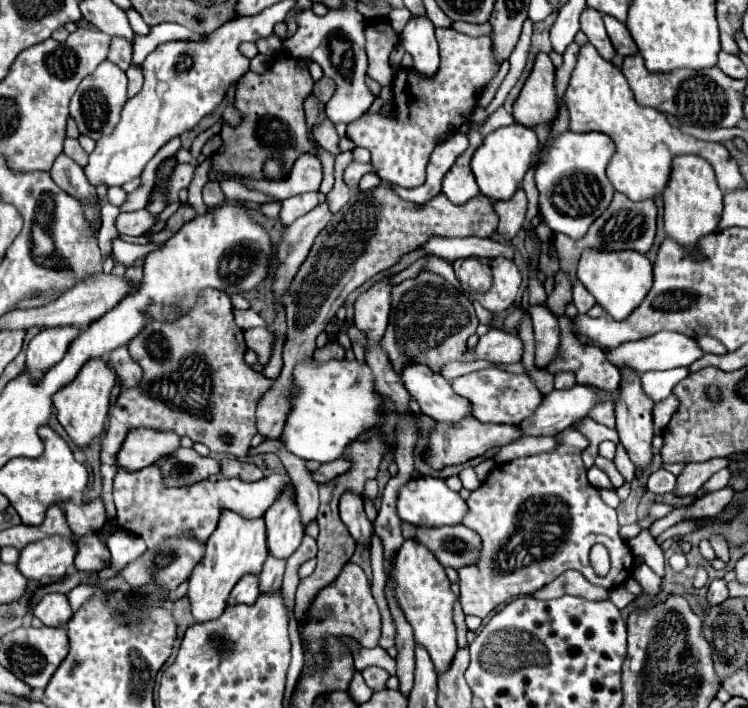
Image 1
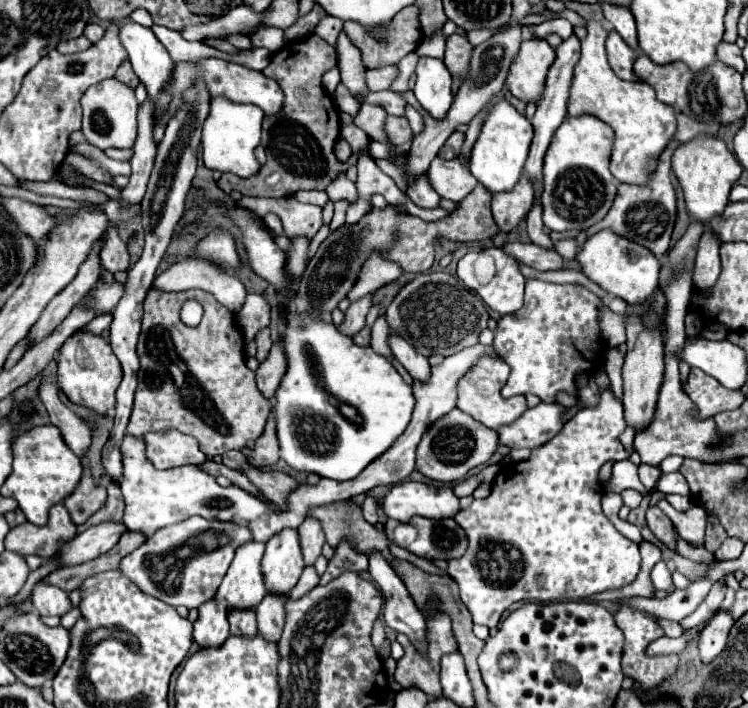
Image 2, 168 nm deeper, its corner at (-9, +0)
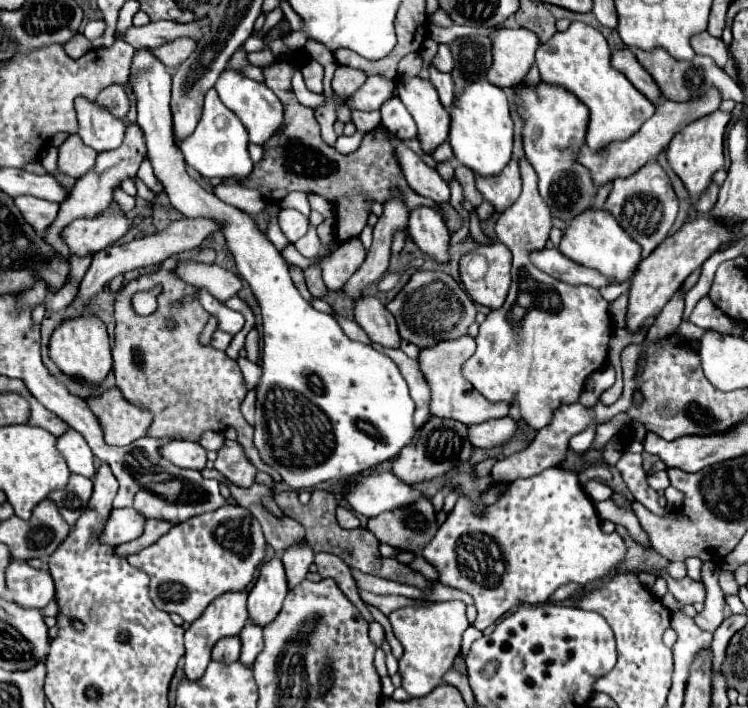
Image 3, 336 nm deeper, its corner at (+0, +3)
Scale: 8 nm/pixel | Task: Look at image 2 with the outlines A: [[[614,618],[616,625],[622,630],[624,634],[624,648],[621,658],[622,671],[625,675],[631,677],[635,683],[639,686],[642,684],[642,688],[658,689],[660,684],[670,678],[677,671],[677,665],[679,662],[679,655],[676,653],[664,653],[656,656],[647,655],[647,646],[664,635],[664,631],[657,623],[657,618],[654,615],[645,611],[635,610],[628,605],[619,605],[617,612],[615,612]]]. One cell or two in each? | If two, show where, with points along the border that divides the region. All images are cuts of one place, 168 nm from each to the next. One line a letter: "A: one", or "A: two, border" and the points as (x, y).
A: one

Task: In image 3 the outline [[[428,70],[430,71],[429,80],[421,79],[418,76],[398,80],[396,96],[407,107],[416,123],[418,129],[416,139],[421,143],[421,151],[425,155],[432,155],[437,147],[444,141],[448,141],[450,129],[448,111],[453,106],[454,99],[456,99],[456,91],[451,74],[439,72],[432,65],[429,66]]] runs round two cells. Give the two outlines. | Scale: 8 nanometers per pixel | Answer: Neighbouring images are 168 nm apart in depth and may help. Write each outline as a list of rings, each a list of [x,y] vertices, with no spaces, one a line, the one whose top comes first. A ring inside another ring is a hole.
[[[432,65],[429,66],[428,70],[430,71],[428,81],[431,81],[434,90],[437,90],[441,105],[449,111],[453,106],[454,99],[456,99],[456,91],[451,74],[439,72]]]
[[[418,76],[398,80],[396,96],[401,99],[413,117],[421,143],[421,151],[432,155],[444,141],[448,141],[450,116],[441,105],[437,90],[431,81]]]

